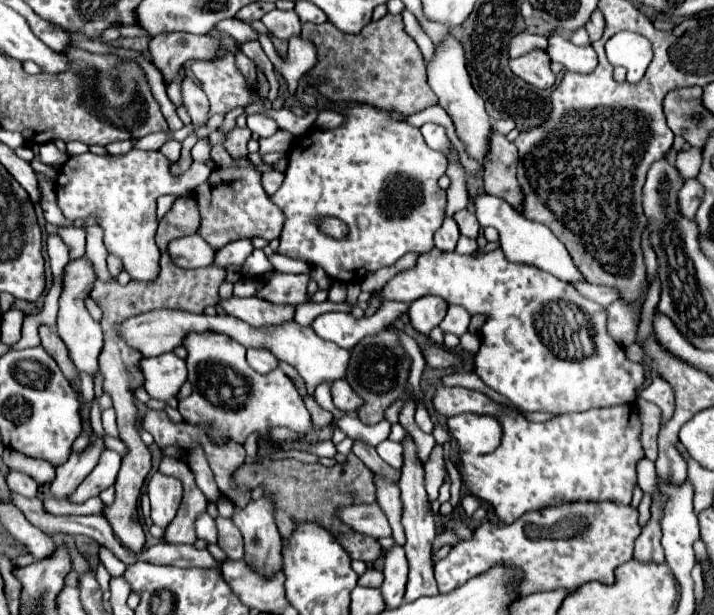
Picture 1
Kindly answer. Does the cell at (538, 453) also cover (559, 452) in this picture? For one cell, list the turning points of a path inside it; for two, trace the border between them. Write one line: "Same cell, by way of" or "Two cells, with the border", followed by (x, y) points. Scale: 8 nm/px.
Same cell, by way of (548, 455)

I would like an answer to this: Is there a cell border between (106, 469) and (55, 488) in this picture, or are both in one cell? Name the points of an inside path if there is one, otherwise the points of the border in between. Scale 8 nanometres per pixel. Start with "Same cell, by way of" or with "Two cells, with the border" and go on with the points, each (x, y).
Two cells, with the border (69, 500), (74, 491), (80, 486), (80, 483), (96, 467), (100, 455), (105, 450)

